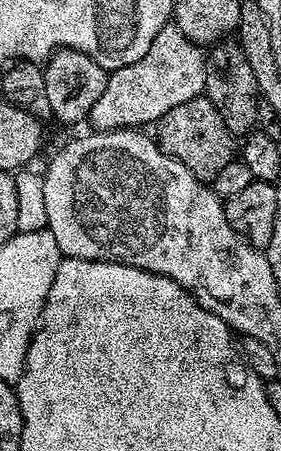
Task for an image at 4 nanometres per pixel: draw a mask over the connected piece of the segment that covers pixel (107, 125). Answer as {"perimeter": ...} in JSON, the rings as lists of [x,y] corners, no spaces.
{"perimeter":[[[173,24],[161,28],[161,32],[153,36],[153,44],[149,44],[149,52],[145,52],[141,60],[108,73],[105,92],[101,92],[97,104],[93,104],[89,122],[99,132],[143,128],[146,122],[158,123],[169,108],[177,108],[177,104],[185,104],[203,94],[204,61],[204,51],[189,40],[181,28]]]}

